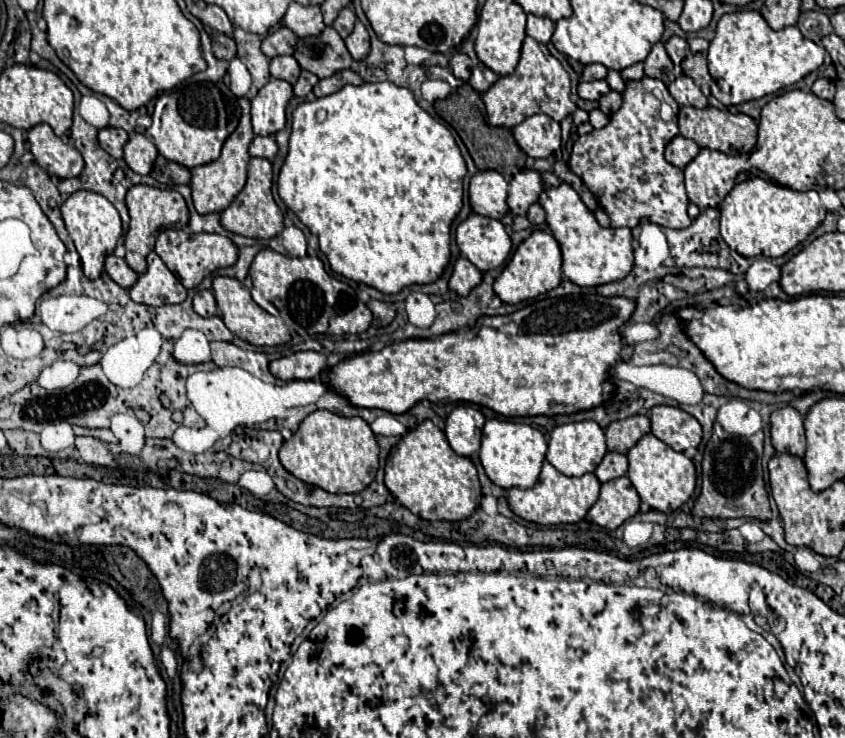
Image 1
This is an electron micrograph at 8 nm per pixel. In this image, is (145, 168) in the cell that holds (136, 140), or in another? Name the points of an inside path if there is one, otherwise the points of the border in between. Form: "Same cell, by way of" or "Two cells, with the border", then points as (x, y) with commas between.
Same cell, by way of (129, 157)

